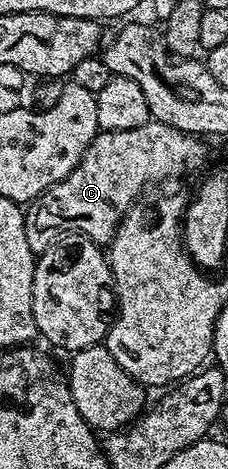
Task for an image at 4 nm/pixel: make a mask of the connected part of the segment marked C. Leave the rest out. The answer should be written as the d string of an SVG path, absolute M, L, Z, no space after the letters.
M154 119L146 121L141 127L133 127L133 131L96 133L87 150L81 155L77 167L73 167L73 171L69 171L69 175L65 175L65 179L53 183L53 187L49 187L44 193L37 195L26 206L23 217L29 247L32 248L35 255L44 253L53 243L51 233L55 233L54 235L79 233L100 247L110 246L121 219L144 190L154 186L151 185L154 181L163 181L166 177L179 177L186 169L195 169L202 163L207 149L199 141L202 140L198 136L182 133L180 129L174 129Z

